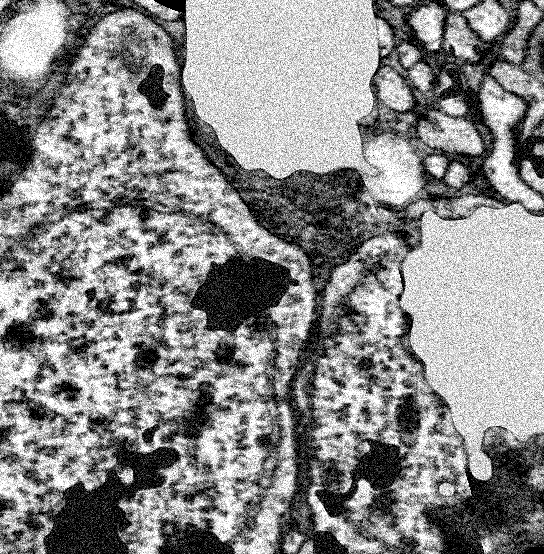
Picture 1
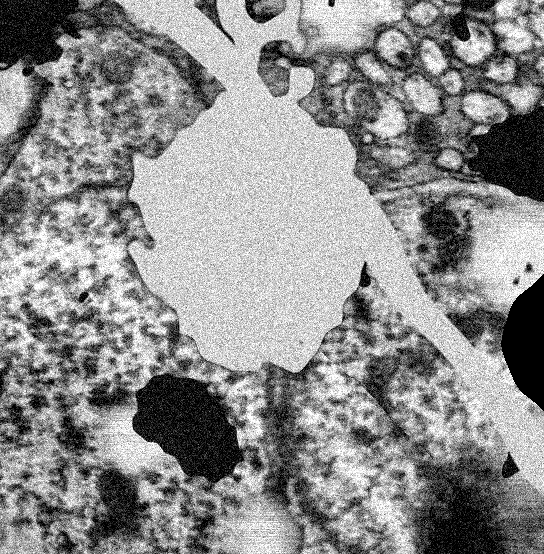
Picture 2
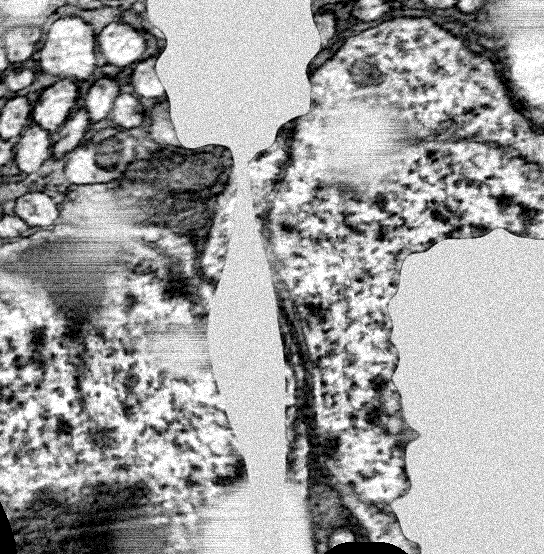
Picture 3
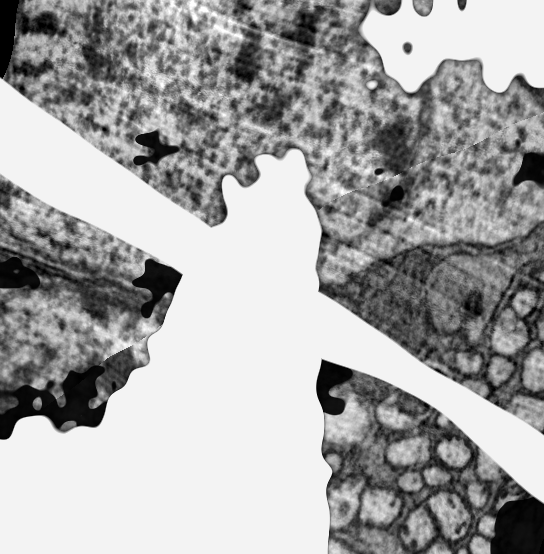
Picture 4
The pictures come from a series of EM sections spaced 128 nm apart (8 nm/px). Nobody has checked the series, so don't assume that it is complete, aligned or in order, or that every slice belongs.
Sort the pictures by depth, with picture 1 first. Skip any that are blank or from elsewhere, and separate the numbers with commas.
1, 4, 2, 3

